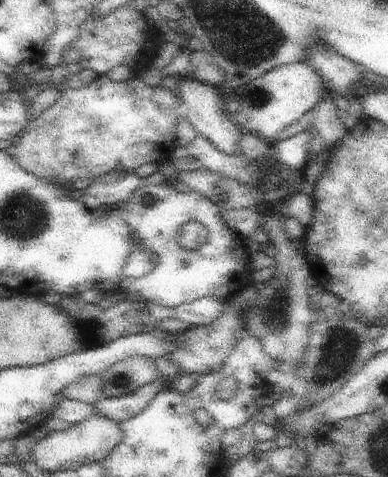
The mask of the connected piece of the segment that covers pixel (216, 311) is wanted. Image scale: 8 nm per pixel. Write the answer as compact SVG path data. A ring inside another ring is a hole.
M201 297L194 301L178 304L175 316L179 320L195 326L211 324L220 316L224 304L218 300Z

